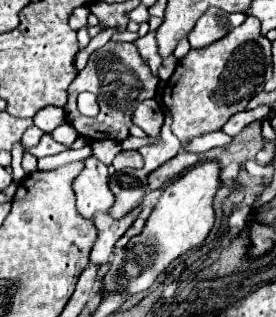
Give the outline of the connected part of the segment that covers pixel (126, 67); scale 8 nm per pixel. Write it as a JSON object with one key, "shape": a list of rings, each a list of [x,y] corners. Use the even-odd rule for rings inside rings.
{"shape":[[[108,41],[104,47],[94,51],[88,59],[88,65],[76,75],[72,85],[68,87],[68,103],[64,107],[68,123],[76,127],[76,131],[92,141],[98,139],[112,139],[112,141],[124,141],[128,137],[128,129],[132,125],[130,115],[136,109],[136,105],[144,99],[152,99],[156,95],[158,79],[152,77],[148,65],[140,61],[138,49],[134,43],[116,43]],[[82,91],[90,91],[98,97],[100,113],[96,117],[84,117],[76,109],[76,97]]]}

